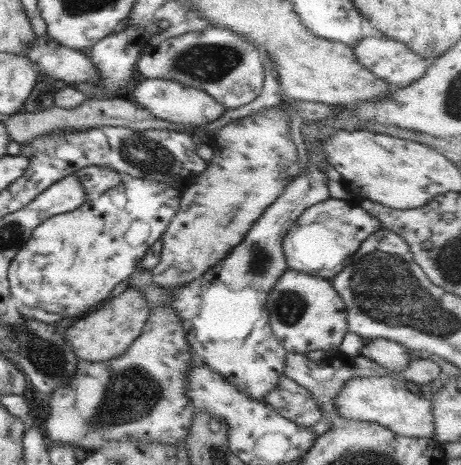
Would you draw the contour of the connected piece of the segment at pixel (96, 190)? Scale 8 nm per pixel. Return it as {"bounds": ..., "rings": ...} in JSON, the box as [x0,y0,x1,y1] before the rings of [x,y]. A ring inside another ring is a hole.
{"bounds":[75,165,129,199],"rings":[[[89,165],[89,167],[77,170],[75,174],[81,180],[81,184],[85,186],[88,199],[97,198],[107,189],[129,181],[129,176],[121,174],[109,166]]]}

